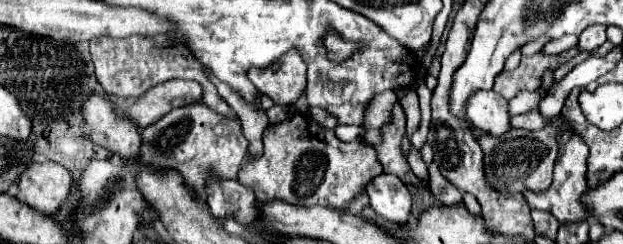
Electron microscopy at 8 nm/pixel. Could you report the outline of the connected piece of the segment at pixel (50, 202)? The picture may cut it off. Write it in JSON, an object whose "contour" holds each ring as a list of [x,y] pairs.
{"contour":[[[31,161],[17,181],[17,199],[43,211],[45,215],[59,209],[71,193],[71,175],[65,167],[53,161]]]}

